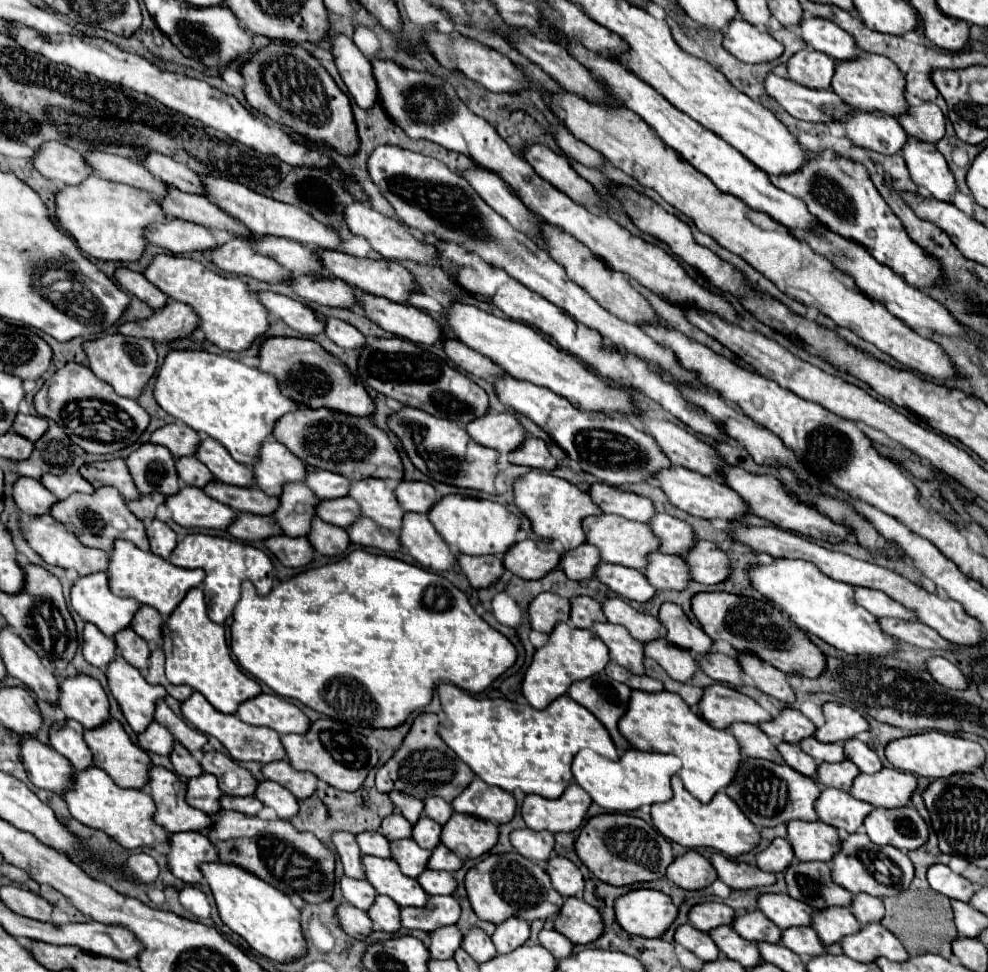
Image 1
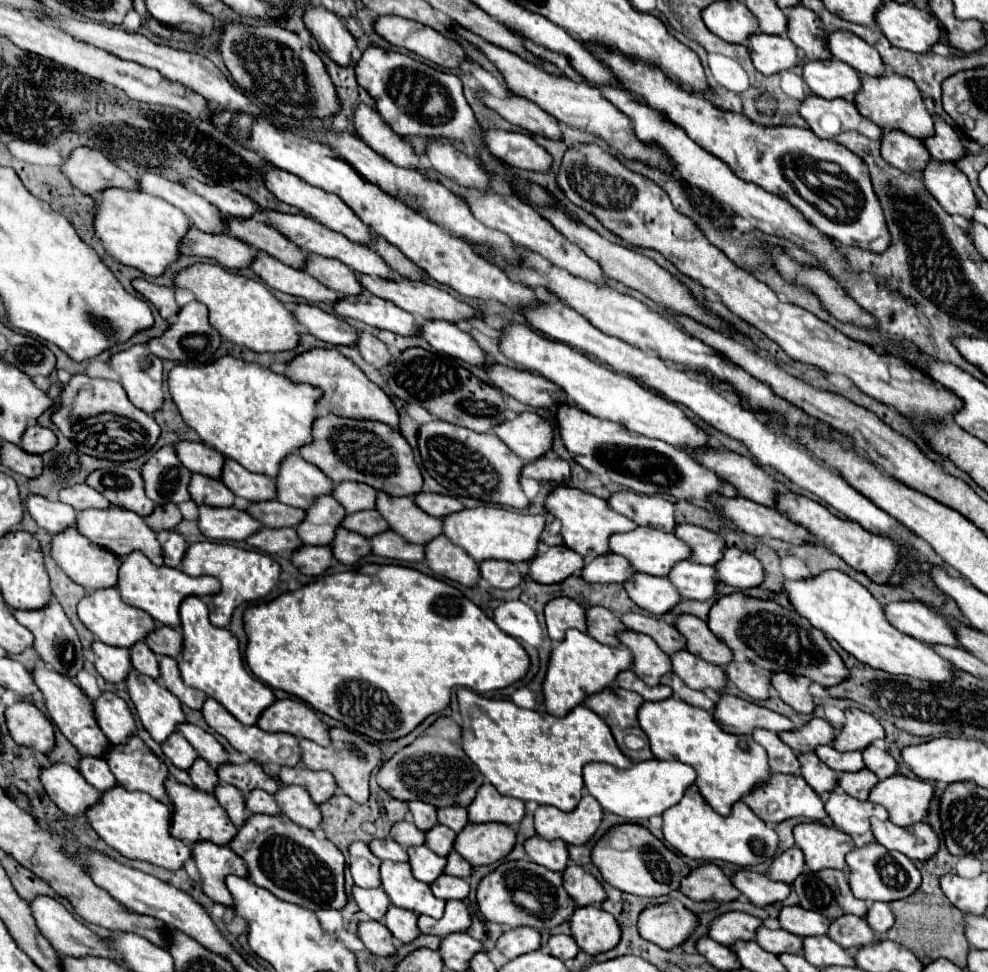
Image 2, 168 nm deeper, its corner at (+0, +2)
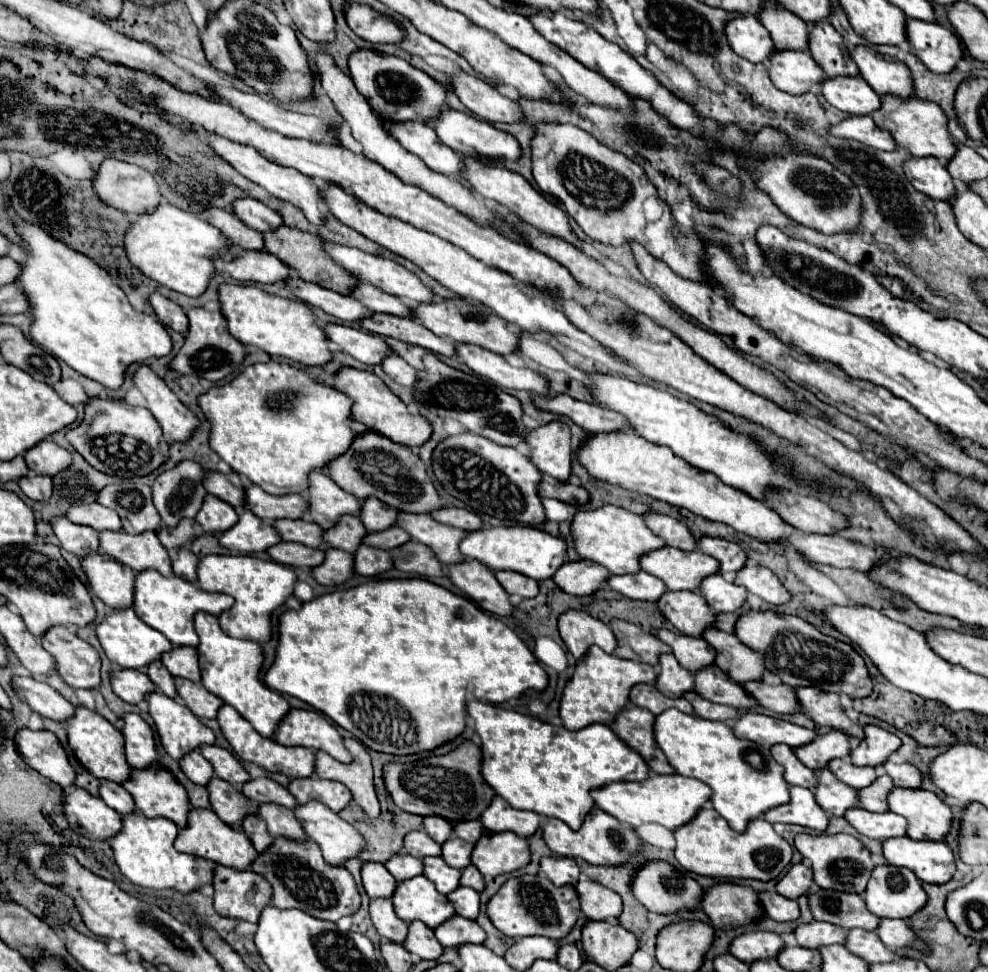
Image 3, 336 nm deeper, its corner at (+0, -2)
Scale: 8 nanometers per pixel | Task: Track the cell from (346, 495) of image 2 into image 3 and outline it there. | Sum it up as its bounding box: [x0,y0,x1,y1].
[359,497,399,533]

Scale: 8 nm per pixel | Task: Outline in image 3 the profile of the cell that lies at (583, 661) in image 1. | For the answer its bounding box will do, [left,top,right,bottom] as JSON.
[559,647,657,731]

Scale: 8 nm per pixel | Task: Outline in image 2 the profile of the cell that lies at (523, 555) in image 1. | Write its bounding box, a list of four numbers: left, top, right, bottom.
[527,547,583,583]

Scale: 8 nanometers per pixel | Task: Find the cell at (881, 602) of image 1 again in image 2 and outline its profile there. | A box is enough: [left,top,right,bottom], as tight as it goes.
[883,601,959,647]

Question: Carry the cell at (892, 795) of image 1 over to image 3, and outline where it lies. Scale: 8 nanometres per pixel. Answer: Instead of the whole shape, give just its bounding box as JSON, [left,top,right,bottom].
[887,787,953,841]

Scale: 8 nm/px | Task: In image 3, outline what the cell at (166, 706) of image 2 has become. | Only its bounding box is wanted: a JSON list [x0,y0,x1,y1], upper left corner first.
[147,693,215,761]

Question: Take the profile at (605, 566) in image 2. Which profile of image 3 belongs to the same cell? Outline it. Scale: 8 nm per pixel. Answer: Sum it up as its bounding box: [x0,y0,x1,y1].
[609,573,667,601]

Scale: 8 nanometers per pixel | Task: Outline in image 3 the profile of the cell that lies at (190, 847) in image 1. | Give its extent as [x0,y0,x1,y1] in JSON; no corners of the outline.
[215,867,271,923]

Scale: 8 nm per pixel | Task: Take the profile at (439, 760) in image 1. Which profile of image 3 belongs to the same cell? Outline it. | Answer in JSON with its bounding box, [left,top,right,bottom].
[383,741,495,823]

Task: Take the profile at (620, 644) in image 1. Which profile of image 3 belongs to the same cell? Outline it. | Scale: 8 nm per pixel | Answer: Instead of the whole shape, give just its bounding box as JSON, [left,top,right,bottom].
[657,655,695,697]

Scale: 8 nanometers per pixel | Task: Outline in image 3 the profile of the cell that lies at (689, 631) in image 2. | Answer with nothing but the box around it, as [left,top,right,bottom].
[703,629,767,685]

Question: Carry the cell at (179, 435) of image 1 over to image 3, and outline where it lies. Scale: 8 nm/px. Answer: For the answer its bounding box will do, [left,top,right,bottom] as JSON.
[205,471,245,507]

